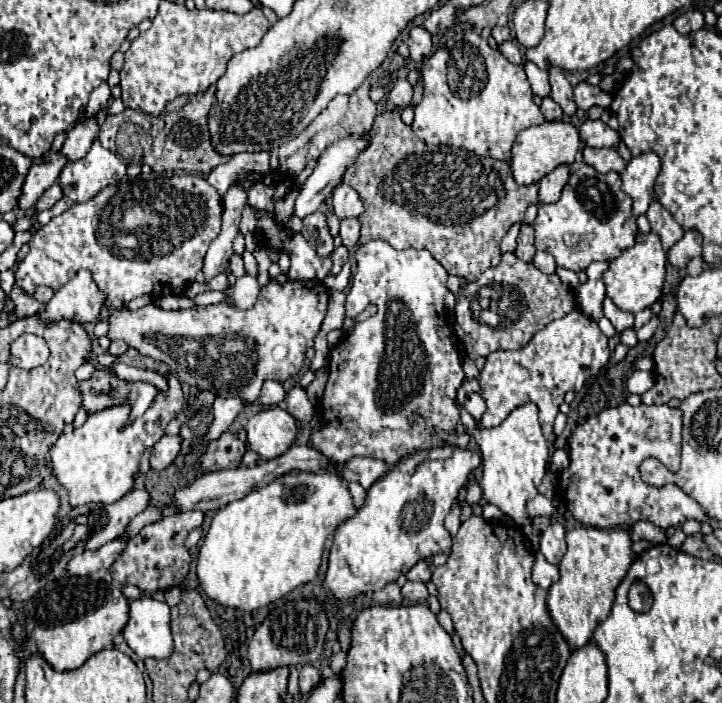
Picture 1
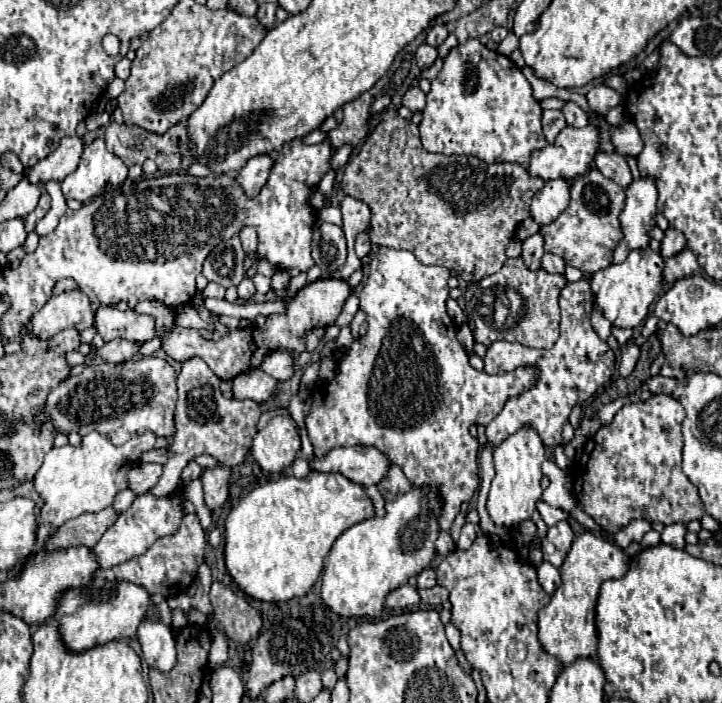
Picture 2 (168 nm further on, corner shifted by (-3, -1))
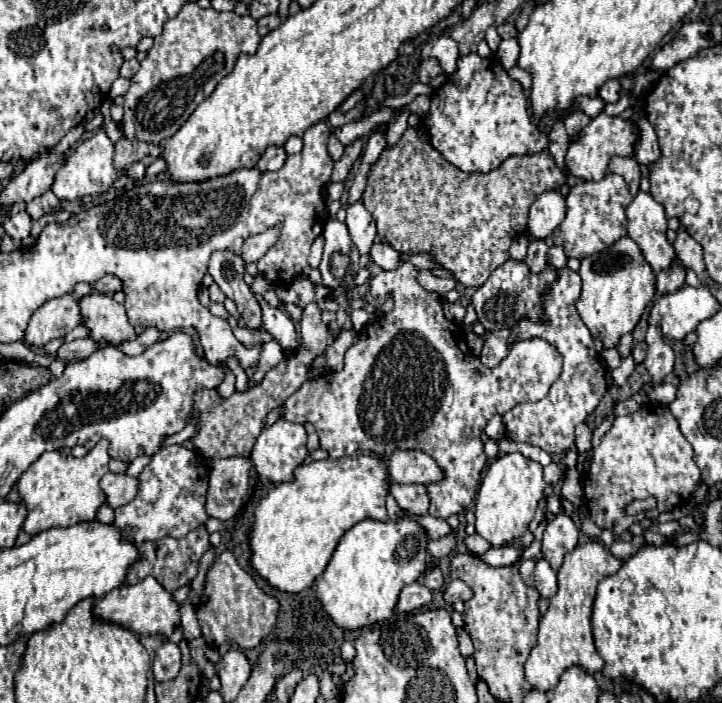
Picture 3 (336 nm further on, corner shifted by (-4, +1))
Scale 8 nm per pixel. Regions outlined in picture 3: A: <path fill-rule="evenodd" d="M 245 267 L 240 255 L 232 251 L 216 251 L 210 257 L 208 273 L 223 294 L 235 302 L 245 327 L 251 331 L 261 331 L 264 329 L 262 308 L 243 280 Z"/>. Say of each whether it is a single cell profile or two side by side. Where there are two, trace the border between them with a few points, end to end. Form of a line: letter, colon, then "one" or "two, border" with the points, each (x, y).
A: one

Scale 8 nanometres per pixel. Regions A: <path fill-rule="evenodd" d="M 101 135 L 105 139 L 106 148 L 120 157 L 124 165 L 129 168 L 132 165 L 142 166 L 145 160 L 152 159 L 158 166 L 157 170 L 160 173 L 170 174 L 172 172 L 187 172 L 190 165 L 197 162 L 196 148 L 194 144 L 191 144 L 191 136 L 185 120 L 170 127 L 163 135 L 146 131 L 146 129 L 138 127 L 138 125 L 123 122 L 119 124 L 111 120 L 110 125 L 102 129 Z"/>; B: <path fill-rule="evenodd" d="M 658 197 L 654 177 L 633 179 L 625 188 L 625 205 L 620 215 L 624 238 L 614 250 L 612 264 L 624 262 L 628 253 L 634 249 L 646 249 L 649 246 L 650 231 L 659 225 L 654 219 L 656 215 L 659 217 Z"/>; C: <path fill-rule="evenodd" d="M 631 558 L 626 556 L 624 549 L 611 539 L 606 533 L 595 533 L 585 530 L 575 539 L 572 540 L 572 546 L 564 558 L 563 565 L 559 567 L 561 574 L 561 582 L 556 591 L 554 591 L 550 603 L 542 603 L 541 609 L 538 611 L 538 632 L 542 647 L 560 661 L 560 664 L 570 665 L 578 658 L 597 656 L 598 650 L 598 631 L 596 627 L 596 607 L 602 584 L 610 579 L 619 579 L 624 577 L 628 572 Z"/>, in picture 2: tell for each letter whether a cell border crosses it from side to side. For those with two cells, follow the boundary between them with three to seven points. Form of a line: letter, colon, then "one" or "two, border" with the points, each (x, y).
A: one
B: one
C: one

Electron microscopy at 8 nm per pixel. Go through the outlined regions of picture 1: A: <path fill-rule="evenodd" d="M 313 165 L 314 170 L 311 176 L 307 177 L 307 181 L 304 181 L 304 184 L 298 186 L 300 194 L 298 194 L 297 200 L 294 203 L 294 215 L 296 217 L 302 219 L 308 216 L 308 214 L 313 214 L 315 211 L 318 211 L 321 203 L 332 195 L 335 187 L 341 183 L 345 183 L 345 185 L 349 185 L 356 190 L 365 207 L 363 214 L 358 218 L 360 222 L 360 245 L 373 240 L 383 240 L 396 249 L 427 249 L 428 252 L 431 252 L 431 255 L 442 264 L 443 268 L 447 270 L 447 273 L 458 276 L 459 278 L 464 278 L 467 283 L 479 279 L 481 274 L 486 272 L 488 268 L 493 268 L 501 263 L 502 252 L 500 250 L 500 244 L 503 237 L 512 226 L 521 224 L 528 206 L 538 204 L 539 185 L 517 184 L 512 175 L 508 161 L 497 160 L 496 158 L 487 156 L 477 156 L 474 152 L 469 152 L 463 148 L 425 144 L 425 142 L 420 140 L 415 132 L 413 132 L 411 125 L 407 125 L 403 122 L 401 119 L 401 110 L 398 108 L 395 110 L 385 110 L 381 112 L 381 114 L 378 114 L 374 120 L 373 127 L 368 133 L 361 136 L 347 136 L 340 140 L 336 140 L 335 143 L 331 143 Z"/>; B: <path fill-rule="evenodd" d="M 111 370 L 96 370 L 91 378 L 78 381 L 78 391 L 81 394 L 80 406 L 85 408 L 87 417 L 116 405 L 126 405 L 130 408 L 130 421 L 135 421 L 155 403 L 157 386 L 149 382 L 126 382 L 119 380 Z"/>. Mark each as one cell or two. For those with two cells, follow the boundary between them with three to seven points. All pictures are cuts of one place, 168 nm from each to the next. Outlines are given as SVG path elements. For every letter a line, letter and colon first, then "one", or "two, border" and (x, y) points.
A: two, border (368, 133), (366, 146), (346, 168), (342, 174), (342, 182)
B: one

